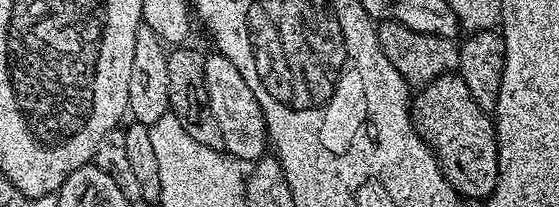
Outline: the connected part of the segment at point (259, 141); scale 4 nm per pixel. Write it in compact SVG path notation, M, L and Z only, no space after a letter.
M205 55L204 85L208 91L208 105L224 139L223 151L241 162L259 160L265 155L270 144L268 123L264 121L264 115L258 106L258 98L254 98L254 90L250 90L250 86L246 86L246 78L238 74L238 66L234 66L234 62L230 62L230 58L225 56Z

